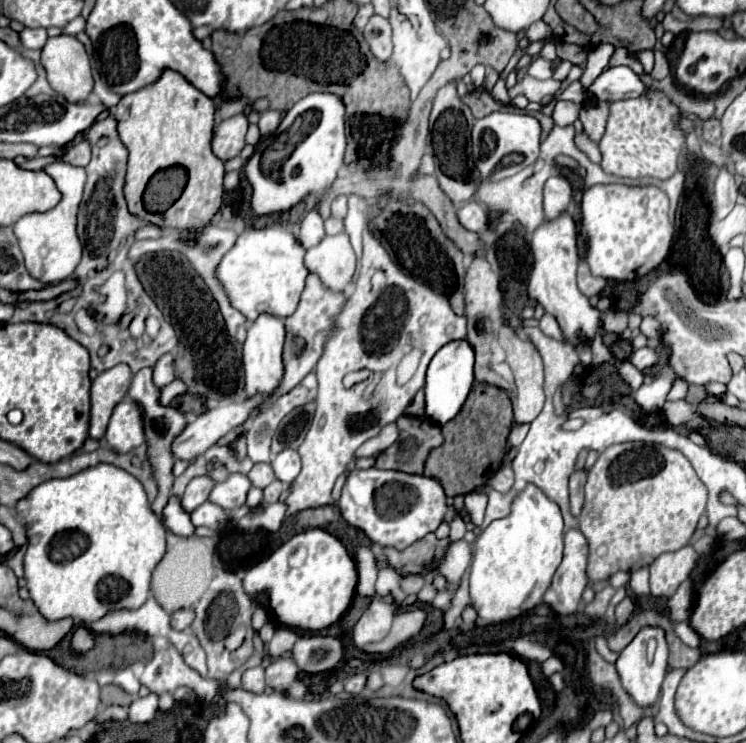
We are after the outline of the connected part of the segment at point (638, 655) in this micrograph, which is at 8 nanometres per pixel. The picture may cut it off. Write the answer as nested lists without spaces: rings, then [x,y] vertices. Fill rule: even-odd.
[[[643,627],[633,641],[619,653],[617,657],[617,673],[621,677],[623,687],[627,689],[627,693],[635,699],[637,705],[641,707],[649,707],[655,705],[659,699],[659,689],[663,683],[663,677],[667,673],[667,639],[665,639],[665,631],[661,627]],[[649,639],[655,639],[655,651],[649,653],[647,643]]]

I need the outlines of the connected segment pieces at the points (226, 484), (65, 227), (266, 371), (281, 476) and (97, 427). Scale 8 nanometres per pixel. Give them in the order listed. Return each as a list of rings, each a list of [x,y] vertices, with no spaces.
[[[233,473],[227,477],[227,481],[217,483],[209,495],[209,501],[223,509],[239,509],[247,503],[247,493],[251,489],[251,481],[247,475]]]
[[[53,163],[47,165],[45,169],[57,181],[57,187],[63,195],[61,203],[47,213],[29,213],[27,217],[21,217],[13,225],[13,231],[19,239],[19,247],[25,257],[25,267],[29,275],[45,285],[51,285],[71,277],[83,255],[83,245],[77,237],[77,211],[85,187],[85,169],[67,163]]]
[[[261,315],[251,323],[247,339],[243,345],[243,369],[245,369],[245,391],[247,397],[255,395],[273,395],[283,381],[283,341],[285,341],[285,323],[279,317]]]
[[[283,449],[283,453],[279,453],[271,465],[275,469],[275,477],[285,485],[291,485],[301,473],[301,457],[295,449]]]
[[[119,363],[103,373],[91,385],[91,427],[89,437],[101,439],[115,405],[127,395],[133,373],[125,363]]]

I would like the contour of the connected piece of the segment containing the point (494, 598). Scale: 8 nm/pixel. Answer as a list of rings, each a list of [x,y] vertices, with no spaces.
[[[527,485],[523,493],[517,495],[511,515],[505,519],[493,521],[475,541],[473,547],[473,563],[469,575],[469,591],[471,603],[477,609],[479,617],[487,623],[501,623],[519,617],[523,611],[537,607],[551,585],[551,579],[561,565],[563,559],[563,517],[561,509],[555,501],[551,501],[539,487]]]

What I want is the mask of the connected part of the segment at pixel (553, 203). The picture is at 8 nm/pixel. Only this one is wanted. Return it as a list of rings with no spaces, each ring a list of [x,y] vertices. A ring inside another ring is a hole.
[[[551,177],[545,183],[543,193],[543,207],[545,207],[545,219],[551,221],[567,211],[571,203],[571,185],[565,177]]]

